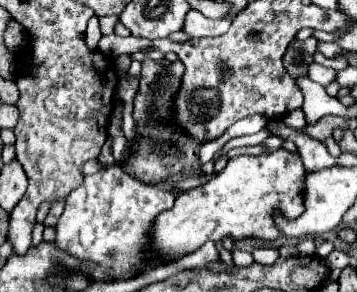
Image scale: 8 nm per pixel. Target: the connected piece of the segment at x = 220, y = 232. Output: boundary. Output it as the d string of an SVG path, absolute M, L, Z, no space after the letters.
M286 149L258 157L238 155L230 159L208 183L178 193L174 205L154 219L150 227L148 257L144 257L138 267L132 267L130 275L142 275L164 263L190 255L208 241L218 245L224 237L232 237L234 243L240 239L278 239L270 215L274 213L274 207L290 217L302 213L302 199L298 199L302 175L306 175L306 169L302 167L300 157Z

